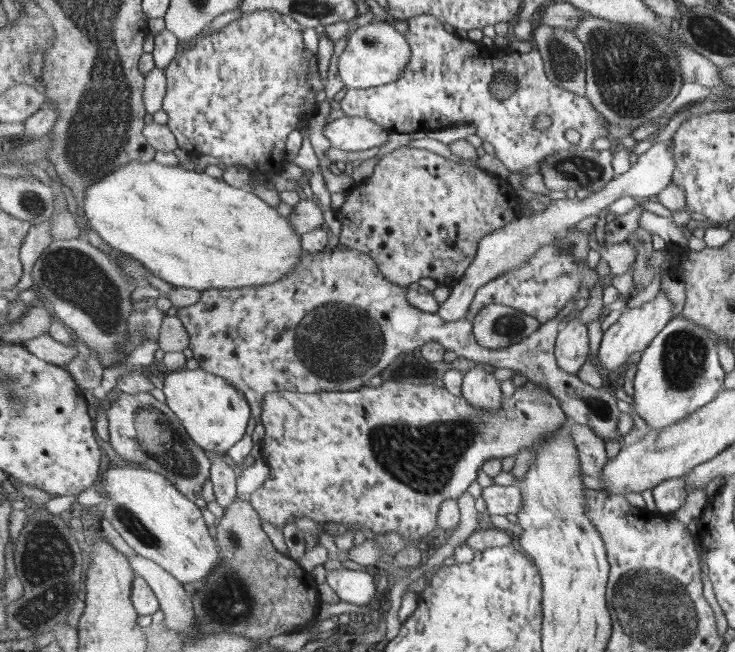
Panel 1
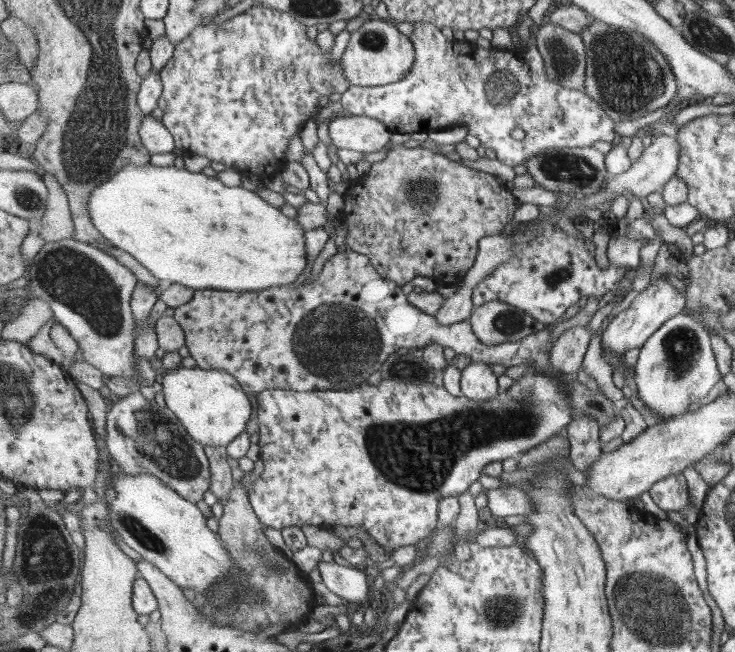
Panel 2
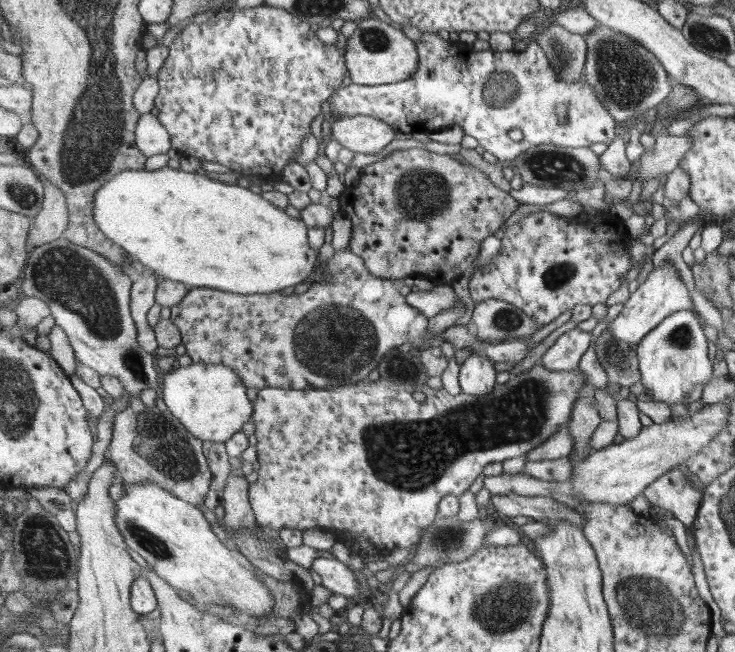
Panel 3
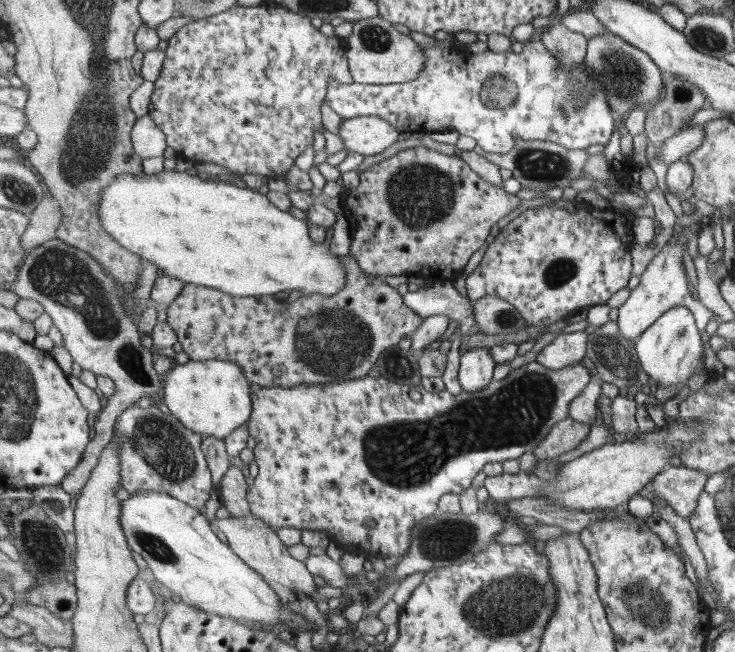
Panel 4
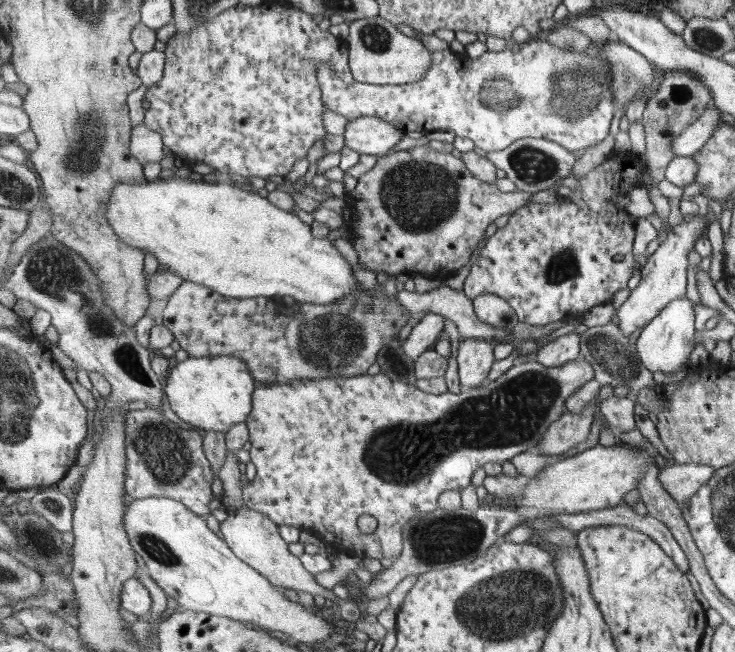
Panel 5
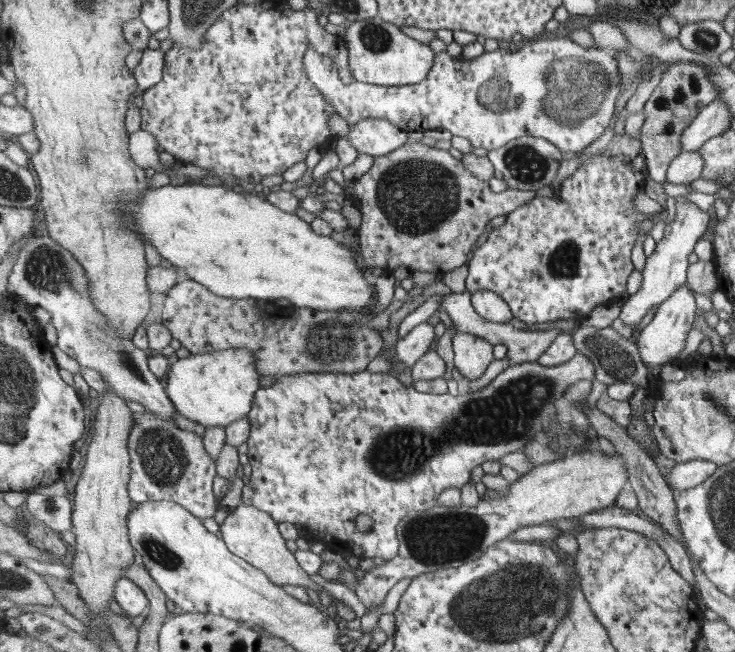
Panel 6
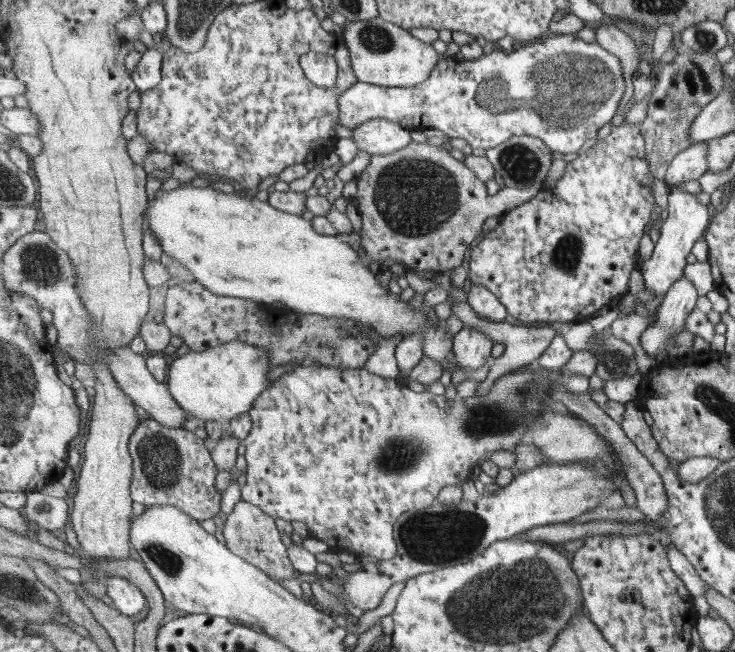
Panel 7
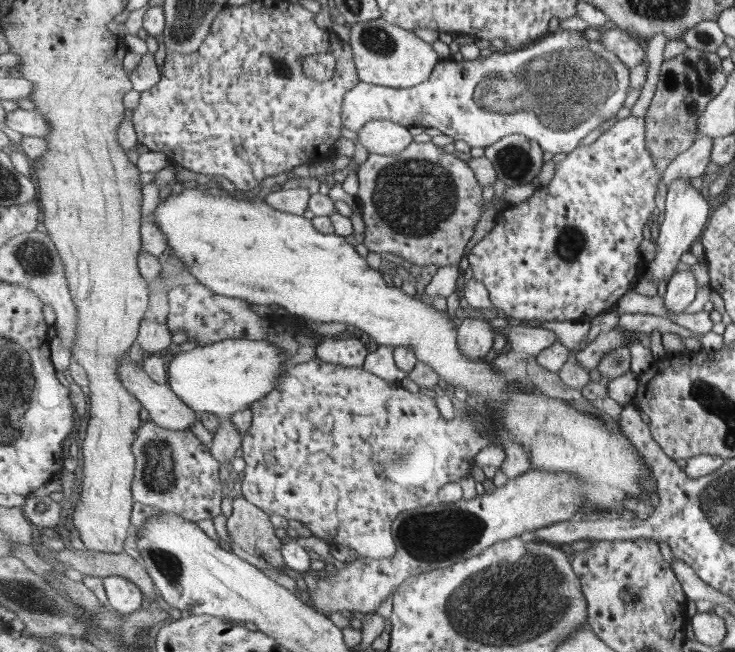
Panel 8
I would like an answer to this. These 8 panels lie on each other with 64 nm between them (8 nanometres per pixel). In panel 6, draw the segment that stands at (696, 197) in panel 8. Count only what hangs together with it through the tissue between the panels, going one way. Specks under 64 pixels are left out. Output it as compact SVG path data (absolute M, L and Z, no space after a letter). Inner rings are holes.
M685 195L676 198L675 218L665 226L663 238L656 243L654 252L647 259L641 287L635 294L621 301L620 319L628 329L631 324L641 322L651 308L658 310L659 305L667 301L679 287L688 283L689 256L695 252L696 244L707 237L709 226L711 218L706 210L701 210L695 202L687 200Z

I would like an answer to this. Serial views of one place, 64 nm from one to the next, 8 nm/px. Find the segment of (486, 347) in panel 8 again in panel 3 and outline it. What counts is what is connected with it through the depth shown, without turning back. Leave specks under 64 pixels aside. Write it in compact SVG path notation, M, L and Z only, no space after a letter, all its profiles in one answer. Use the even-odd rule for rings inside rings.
M471 354L465 359L460 372L462 392L483 396L491 393L497 385L497 368L487 355Z

